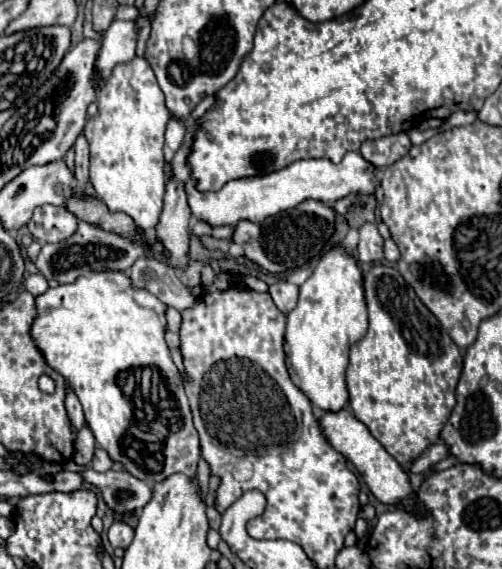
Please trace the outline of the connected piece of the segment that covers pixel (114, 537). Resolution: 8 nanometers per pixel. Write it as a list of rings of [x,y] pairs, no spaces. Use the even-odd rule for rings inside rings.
[[[114,522],[108,530],[108,542],[112,548],[126,550],[134,538],[134,530],[126,522]]]

